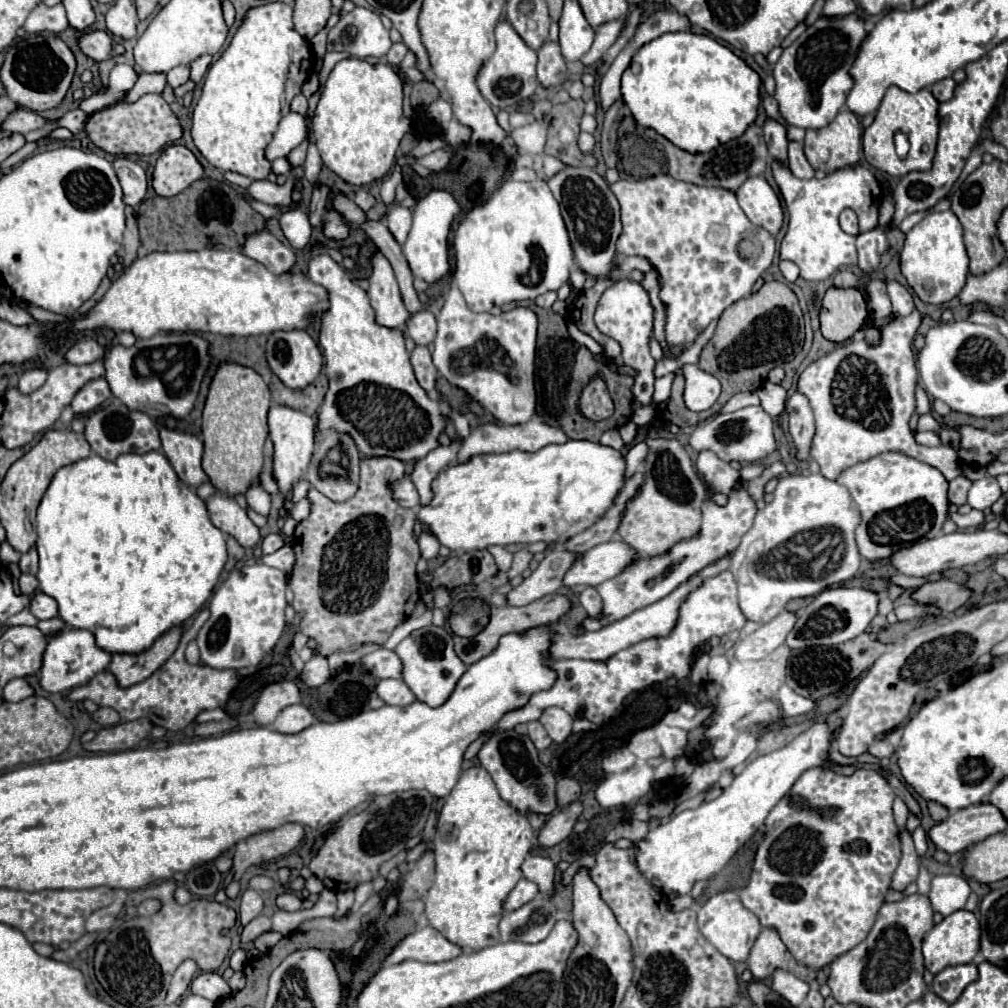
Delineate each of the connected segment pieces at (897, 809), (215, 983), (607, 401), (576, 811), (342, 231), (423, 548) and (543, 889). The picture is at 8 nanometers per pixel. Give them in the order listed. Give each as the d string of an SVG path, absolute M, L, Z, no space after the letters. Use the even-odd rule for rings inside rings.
M900 798L894 800L894 818L896 818L898 828L904 830L906 828L906 820L908 820L908 808L906 808L906 804Z
M202 972L198 974L192 984L190 984L190 990L192 994L198 994L198 996L204 996L212 1002L228 996L232 990L230 986L226 984L226 980L220 976L220 974L214 974L214 972Z
M594 378L584 388L580 408L582 408L582 414L590 420L604 420L604 418L612 416L614 404L612 404L612 398L606 390L606 384L600 378Z
M574 802L574 804L570 804L568 808L562 808L560 812L550 814L548 822L546 822L546 824L542 826L542 830L538 832L538 844L540 844L542 848L552 848L552 846L556 846L558 842L566 840L566 838L570 836L570 832L572 832L574 822L578 820L580 812L582 812L582 806L580 806L578 802Z
M330 206L324 216L324 234L326 238L334 238L334 240L344 240L348 236L348 224Z
M424 528L424 530L420 532L418 544L420 544L420 552L422 552L422 558L430 560L430 558L438 556L438 550L440 550L440 542L438 542L438 538L436 538L436 536L434 536L434 534L432 534L428 528Z
M528 856L522 864L522 874L526 880L538 884L540 894L544 898L550 898L554 892L554 876L556 876L556 864L546 856Z

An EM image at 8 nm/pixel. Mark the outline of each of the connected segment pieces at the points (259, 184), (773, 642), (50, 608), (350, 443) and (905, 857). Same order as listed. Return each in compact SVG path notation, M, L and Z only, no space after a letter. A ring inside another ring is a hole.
M256 180L256 182L252 182L248 192L252 198L256 198L264 204L270 204L270 206L286 208L292 204L292 184L290 182L286 182L284 186L278 186L268 180Z
M780 612L774 620L762 624L754 634L744 636L734 646L734 658L736 660L760 660L766 658L770 652L774 652L780 644L784 644L790 628L794 628L796 614L792 612Z
M36 592L30 598L30 610L38 620L50 620L58 616L58 604L54 598L46 596L44 592Z
M326 432L314 450L314 456L306 474L306 480L310 482L310 486L322 492L332 502L346 502L358 490L358 482L360 482L358 474L360 474L360 454L354 448L354 440L350 440L350 436L346 434Z
M902 832L900 840L902 840L902 858L900 858L900 864L892 876L892 888L894 890L902 890L910 882L914 882L918 876L918 868L920 868L912 836L908 832Z

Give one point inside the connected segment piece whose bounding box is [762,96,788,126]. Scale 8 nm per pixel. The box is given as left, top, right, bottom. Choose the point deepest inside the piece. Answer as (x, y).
(768, 102)

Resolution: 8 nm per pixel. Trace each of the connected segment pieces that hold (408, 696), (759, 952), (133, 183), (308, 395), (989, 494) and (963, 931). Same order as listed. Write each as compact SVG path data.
M384 678L376 682L376 694L392 706L406 706L412 704L416 698L410 692L410 688L406 688L404 680L394 680L394 678Z
M764 928L758 936L758 940L754 942L750 956L748 956L748 970L752 972L752 976L756 980L766 980L774 974L776 968L786 970L806 982L814 982L816 980L816 972L800 966L790 952L786 950L786 946L782 944L778 932L774 932L772 928Z
M116 158L114 170L116 170L116 176L124 190L124 202L130 206L138 206L148 188L146 172L142 170L142 166L138 166L136 162L132 162L128 158Z
M320 374L318 380L314 380L314 384L306 386L304 390L290 390L276 376L272 376L272 380L270 380L272 400L276 404L282 404L282 406L306 412L310 416L316 414L316 410L322 406L326 388L328 388L328 378L324 374Z
M984 476L972 484L968 492L968 504L976 510L986 510L1000 498L1000 494L1002 490L998 486L998 480L994 476Z
M956 910L950 916L946 916L940 924L936 924L924 938L922 952L924 952L924 964L932 974L942 972L948 966L960 966L974 960L974 956L980 950L980 924L974 912L970 910Z

